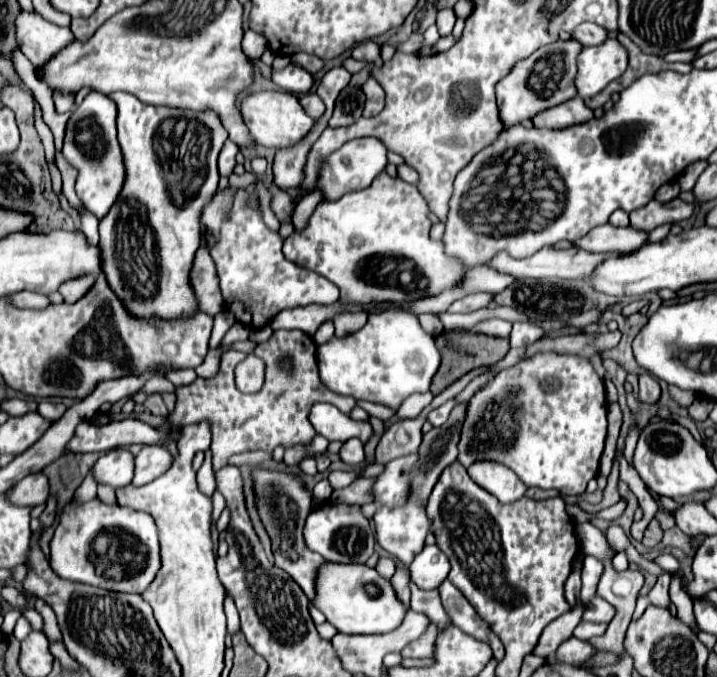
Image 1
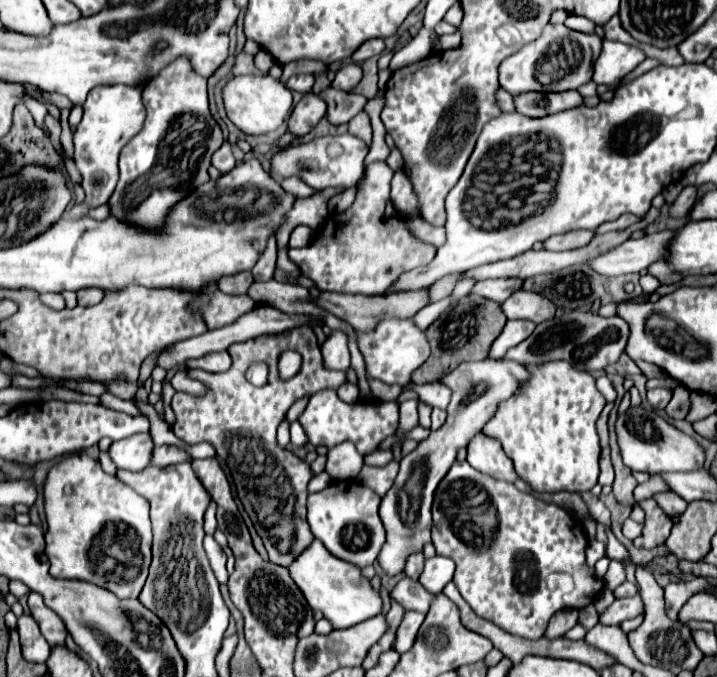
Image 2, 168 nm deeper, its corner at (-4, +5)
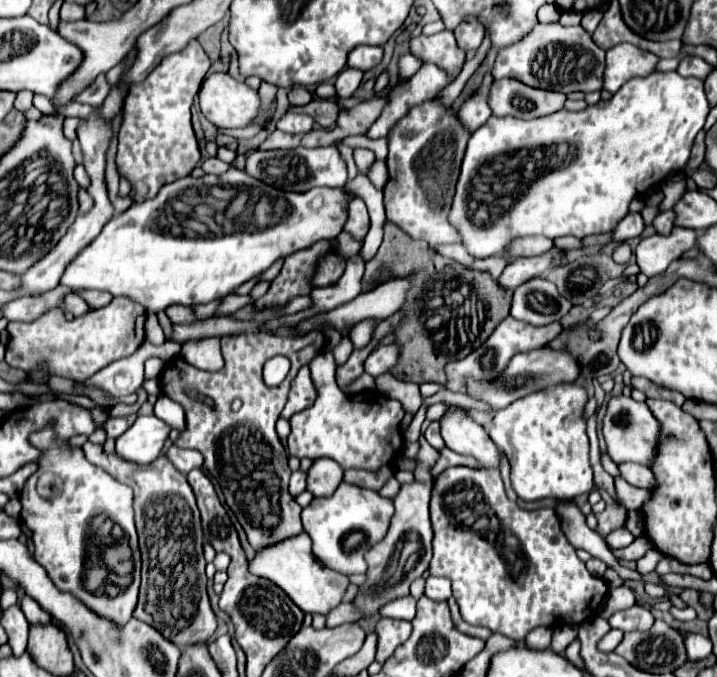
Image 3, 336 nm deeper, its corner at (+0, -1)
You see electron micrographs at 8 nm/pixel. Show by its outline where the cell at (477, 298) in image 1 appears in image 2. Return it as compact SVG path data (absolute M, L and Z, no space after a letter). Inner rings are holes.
M484 280L472 288L472 294L502 304L508 296L520 290L520 280Z

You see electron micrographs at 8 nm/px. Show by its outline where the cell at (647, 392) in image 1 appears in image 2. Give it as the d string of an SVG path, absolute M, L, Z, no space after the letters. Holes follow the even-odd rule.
M652 388L652 390L648 390L648 402L654 408L666 408L670 398L672 398L672 392L666 390L666 388Z

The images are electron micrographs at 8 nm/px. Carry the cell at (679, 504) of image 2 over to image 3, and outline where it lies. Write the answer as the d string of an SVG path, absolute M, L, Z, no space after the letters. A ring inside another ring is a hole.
M620 476L614 478L614 488L616 488L616 502L626 510L638 510L648 500L648 490L636 488L624 482Z

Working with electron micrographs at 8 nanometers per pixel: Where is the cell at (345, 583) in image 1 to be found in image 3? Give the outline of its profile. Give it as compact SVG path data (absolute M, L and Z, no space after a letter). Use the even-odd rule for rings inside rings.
M306 532L284 538L272 546L266 546L256 552L256 556L250 560L248 570L256 576L264 576L276 586L280 586L292 602L302 610L302 612L318 612L318 614L328 614L334 606L340 604L344 590L348 586L348 578L336 570L330 570L324 566L316 556L312 554L312 542Z

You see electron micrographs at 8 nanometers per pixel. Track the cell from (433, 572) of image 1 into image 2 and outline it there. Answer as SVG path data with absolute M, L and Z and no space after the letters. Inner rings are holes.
M432 556L432 558L426 558L424 562L420 582L428 592L440 594L442 588L452 580L452 574L454 574L454 562L450 558Z

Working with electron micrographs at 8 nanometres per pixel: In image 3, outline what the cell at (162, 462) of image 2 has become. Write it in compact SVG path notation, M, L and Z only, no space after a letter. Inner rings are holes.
M170 446L166 456L172 460L176 470L182 472L182 474L188 474L194 468L200 468L202 462L204 462L204 458L198 450L180 450L178 446Z

